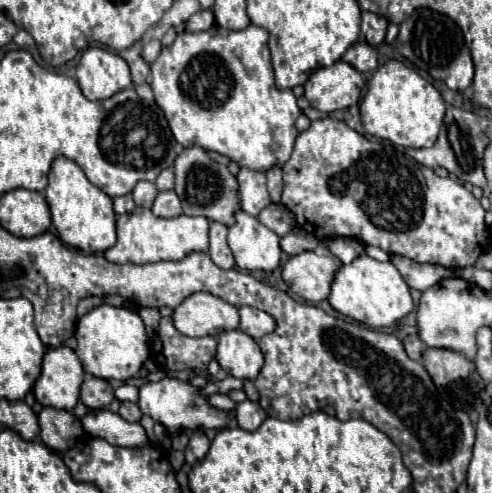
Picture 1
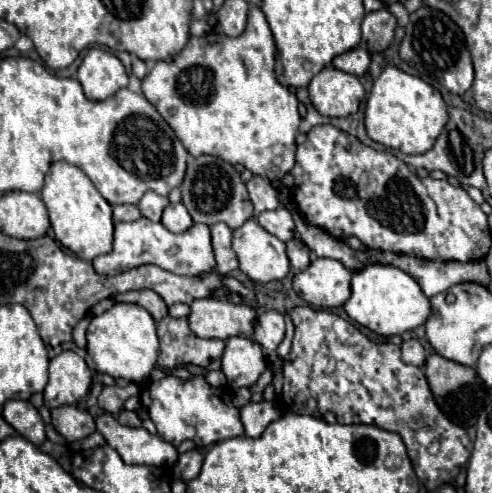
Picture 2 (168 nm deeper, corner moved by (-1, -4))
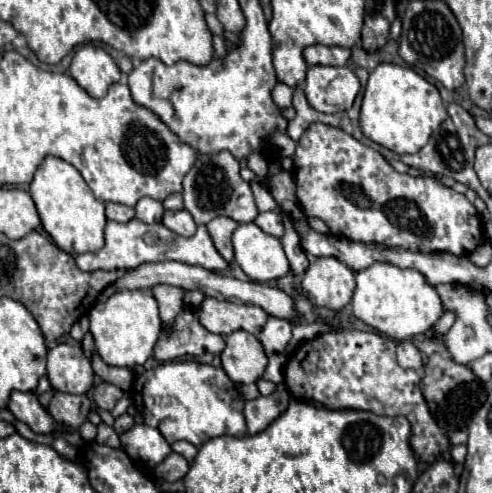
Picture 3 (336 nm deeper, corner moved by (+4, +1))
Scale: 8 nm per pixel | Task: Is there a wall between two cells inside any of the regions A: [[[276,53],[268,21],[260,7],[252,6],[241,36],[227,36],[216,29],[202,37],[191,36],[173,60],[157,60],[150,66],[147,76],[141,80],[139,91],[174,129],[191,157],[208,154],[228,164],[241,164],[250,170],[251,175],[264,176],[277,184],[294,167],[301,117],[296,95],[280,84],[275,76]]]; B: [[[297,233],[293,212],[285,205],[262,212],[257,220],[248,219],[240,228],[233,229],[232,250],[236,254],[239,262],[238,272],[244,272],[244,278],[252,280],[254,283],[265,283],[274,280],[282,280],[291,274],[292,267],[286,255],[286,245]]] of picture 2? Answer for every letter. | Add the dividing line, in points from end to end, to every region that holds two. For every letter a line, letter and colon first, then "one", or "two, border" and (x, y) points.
A: one
B: two, border (257, 220), (267, 231), (284, 243)

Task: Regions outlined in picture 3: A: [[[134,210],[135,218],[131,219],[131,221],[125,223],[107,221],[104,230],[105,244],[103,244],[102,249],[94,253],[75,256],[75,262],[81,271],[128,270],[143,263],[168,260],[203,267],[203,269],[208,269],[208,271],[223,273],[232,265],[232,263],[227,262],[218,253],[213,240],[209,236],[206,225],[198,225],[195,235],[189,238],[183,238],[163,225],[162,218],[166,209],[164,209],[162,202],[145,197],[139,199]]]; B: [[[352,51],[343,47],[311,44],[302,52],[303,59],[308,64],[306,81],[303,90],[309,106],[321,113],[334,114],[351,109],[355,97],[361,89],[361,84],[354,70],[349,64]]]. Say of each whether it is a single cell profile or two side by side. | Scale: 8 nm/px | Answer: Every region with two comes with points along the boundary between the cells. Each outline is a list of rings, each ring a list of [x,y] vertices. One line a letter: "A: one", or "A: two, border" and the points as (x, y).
A: two, border (135, 218), (148, 223), (161, 222)
B: two, border (349, 65), (312, 64), (308, 66)

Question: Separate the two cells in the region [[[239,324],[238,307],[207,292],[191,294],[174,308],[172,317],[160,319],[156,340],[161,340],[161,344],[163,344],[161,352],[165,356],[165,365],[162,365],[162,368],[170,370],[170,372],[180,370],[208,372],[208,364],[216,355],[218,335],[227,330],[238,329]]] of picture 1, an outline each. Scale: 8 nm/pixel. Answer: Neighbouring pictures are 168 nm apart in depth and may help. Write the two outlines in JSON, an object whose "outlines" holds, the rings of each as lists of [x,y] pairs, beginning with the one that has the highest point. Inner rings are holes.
{"outlines":[[[[195,292],[174,308],[175,328],[189,337],[218,337],[227,330],[238,329],[238,307],[207,292]]],[[[172,317],[160,319],[156,340],[163,344],[165,365],[170,372],[199,370],[206,373],[208,364],[214,359],[218,339],[213,336],[189,337],[181,334],[174,326]]]]}

